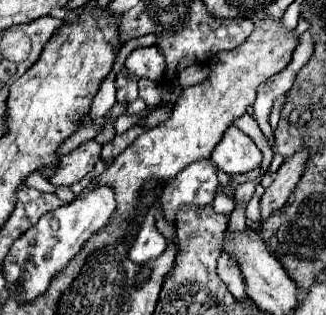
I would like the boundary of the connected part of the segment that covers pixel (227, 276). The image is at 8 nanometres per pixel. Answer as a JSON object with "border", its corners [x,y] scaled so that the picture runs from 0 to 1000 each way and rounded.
{"border":[[[684,803],[684,810],[672,816],[666,867],[672,867],[678,892],[709,917],[709,930],[715,930],[727,949],[752,949],[752,943],[758,943],[758,930],[752,930],[752,898],[745,898],[745,879],[739,879],[739,860],[733,860],[727,835],[721,835],[696,803]]]}

